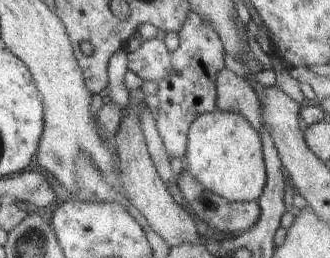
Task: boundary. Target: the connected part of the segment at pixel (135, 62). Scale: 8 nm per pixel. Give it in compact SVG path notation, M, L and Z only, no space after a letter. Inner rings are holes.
M158 37L143 41L135 52L127 52L128 68L143 81L159 83L170 74L171 52Z

